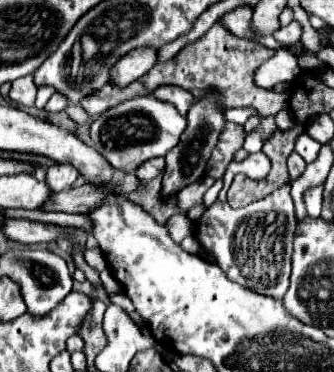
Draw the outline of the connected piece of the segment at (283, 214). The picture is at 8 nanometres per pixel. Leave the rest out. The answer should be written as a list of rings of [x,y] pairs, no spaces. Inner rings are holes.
[[[264,152],[250,154],[242,162],[230,162],[224,174],[224,188],[220,190],[218,200],[206,208],[200,220],[194,222],[196,238],[200,246],[210,252],[218,266],[226,272],[226,276],[258,294],[266,294],[272,298],[282,298],[288,290],[290,278],[290,262],[292,262],[292,240],[296,230],[294,204],[290,198],[290,184],[282,186],[282,192],[272,192],[266,198],[248,204],[246,208],[232,210],[226,202],[226,192],[236,174],[246,174],[248,178],[262,180],[270,172],[270,160]]]

